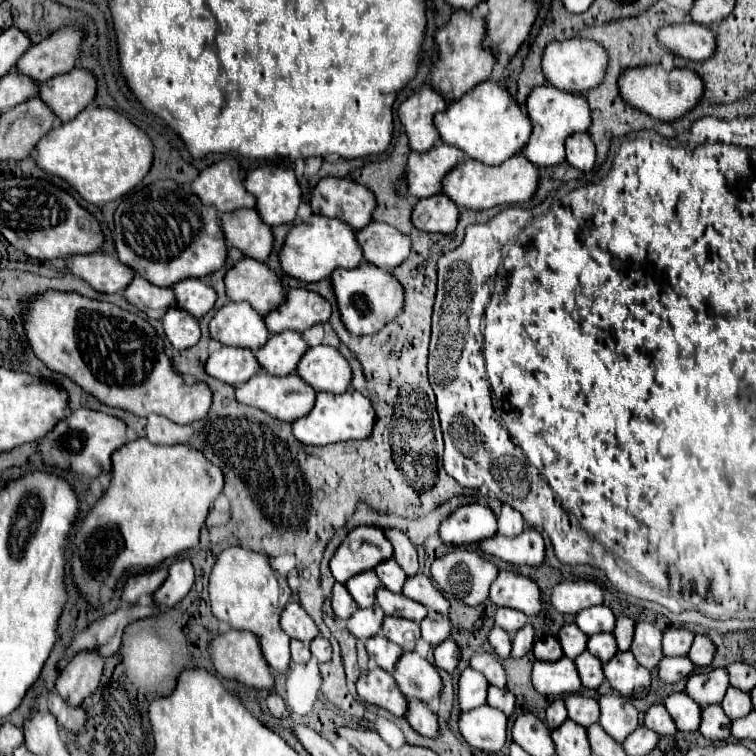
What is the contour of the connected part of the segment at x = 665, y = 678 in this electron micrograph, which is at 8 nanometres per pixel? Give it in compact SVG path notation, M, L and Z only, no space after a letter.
M670 656L660 662L660 678L662 682L678 682L694 672L694 662L688 656Z

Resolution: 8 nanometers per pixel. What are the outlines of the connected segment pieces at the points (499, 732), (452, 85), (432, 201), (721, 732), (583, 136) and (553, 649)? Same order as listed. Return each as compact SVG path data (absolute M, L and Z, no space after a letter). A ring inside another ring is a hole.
M488 704L460 714L460 732L464 740L482 752L500 752L506 744L508 718Z
M454 10L450 22L442 30L438 30L436 34L438 58L432 68L432 86L448 102L458 100L460 96L470 92L474 86L490 78L498 58L488 46L484 46L484 40L482 40L484 36L486 36L486 20L482 16L472 16L468 10Z
M434 194L430 198L420 198L412 212L412 222L424 232L452 234L460 220L460 208L444 194Z
M710 704L702 710L702 724L700 734L710 740L730 740L730 726L732 720L724 714L720 704Z
M580 132L580 134L572 134L566 140L568 146L568 162L572 166L576 166L578 170L592 170L596 164L596 146L590 138L588 132Z
M556 636L538 638L534 646L534 654L536 654L536 660L544 660L544 662L556 662L564 656L560 640Z

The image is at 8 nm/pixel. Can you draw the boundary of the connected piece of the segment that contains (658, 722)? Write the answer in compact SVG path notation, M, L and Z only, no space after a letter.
M662 702L648 708L646 718L644 718L644 726L646 728L652 728L654 732L658 732L662 736L664 734L676 734L674 718L668 714L668 710L666 710L666 706Z

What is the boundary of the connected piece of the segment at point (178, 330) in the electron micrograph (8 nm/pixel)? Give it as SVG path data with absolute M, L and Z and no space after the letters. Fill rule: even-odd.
M170 308L162 318L162 324L168 340L178 350L190 348L200 340L200 322L198 318L190 316L186 310Z

